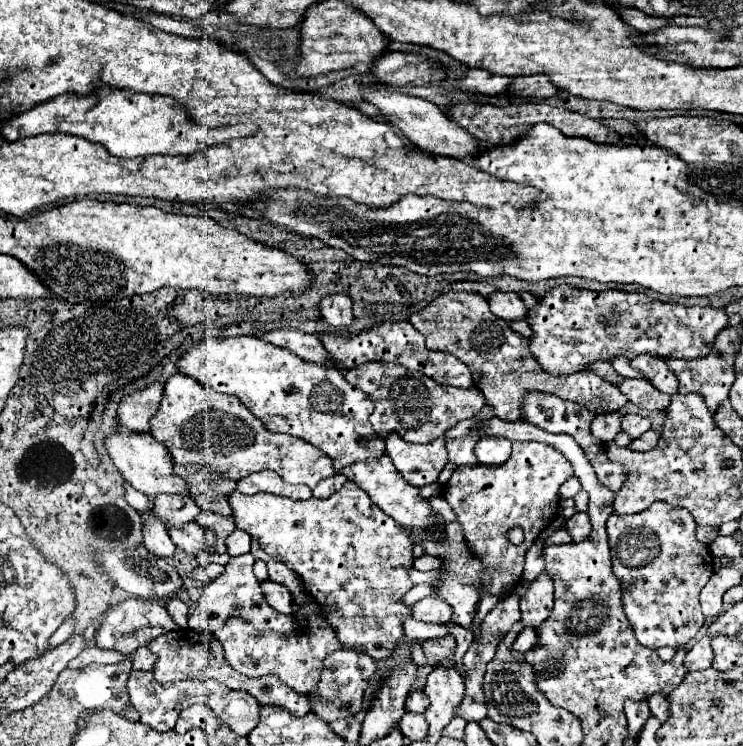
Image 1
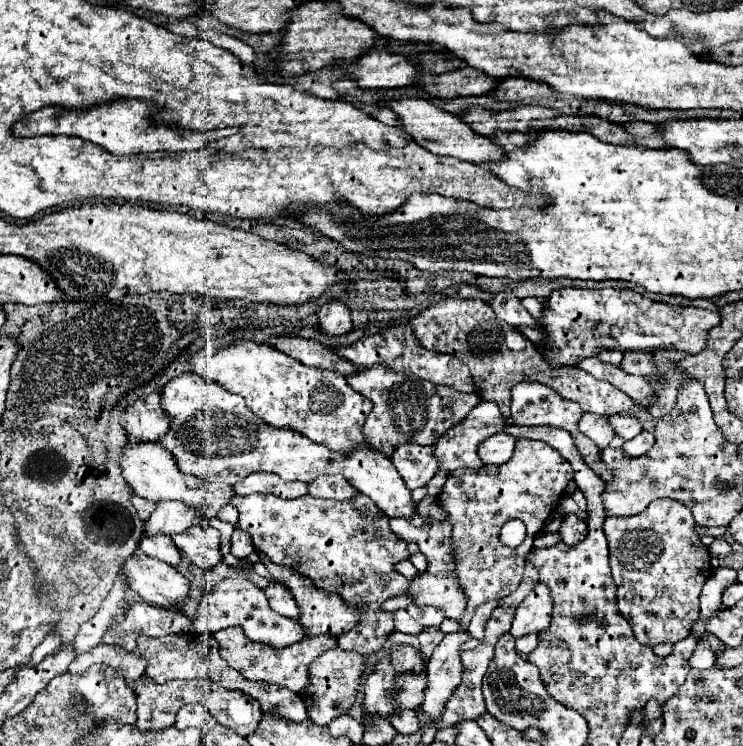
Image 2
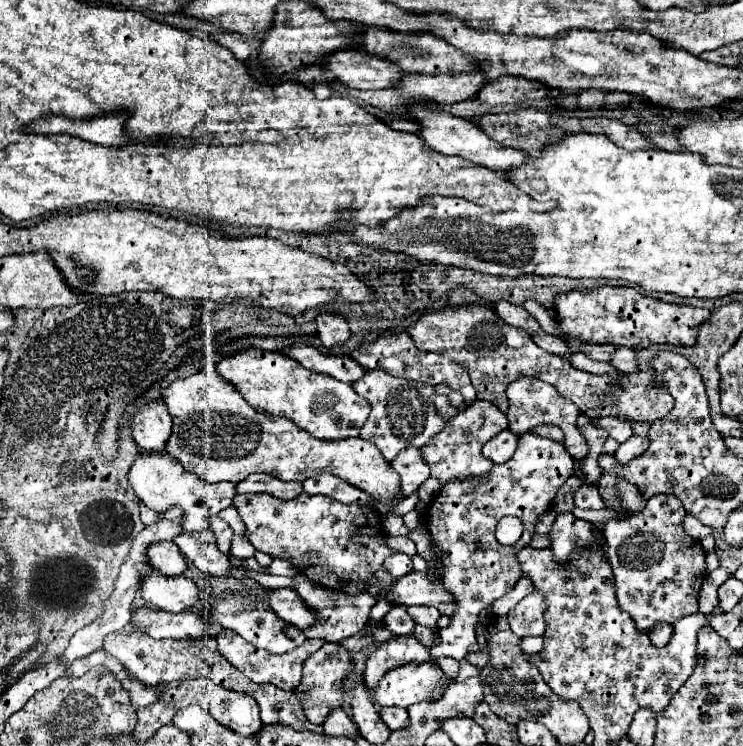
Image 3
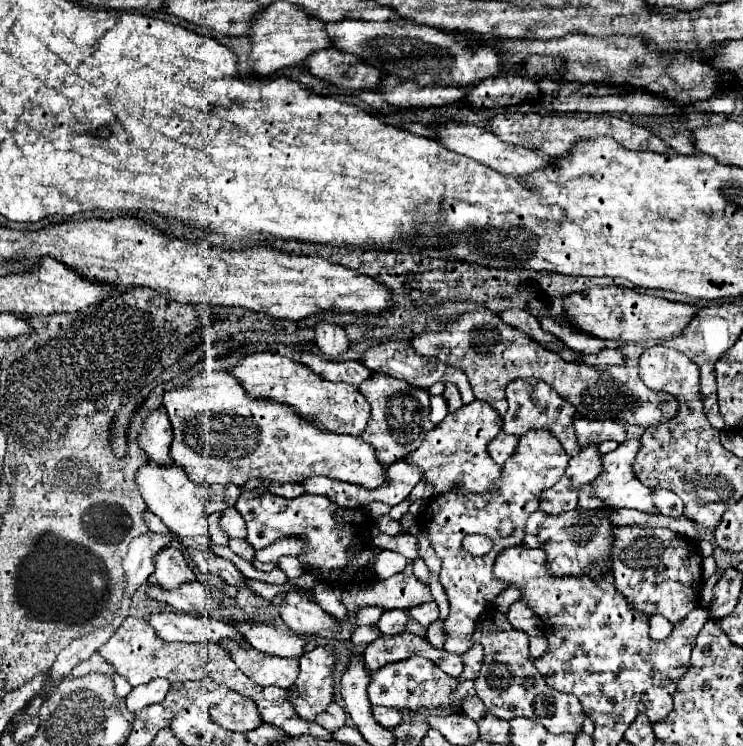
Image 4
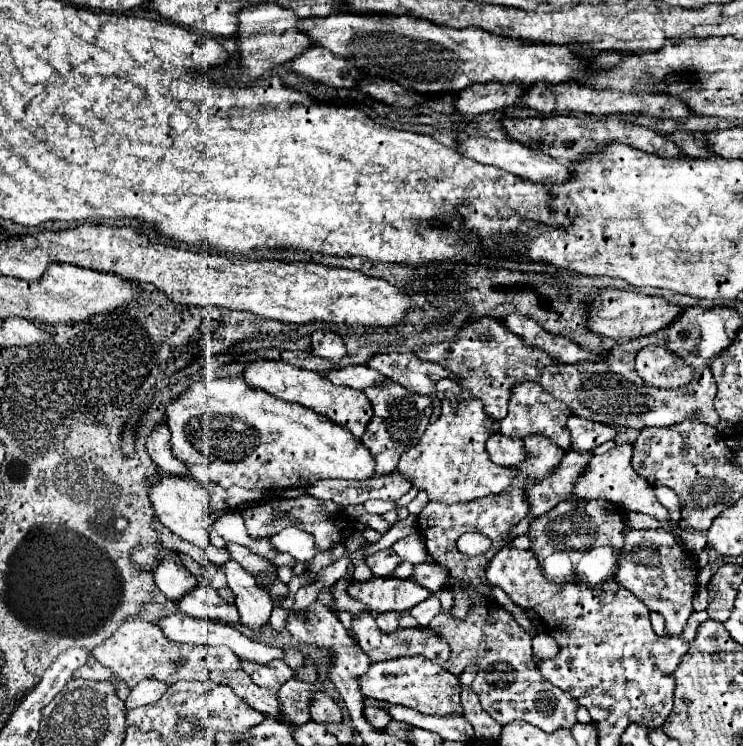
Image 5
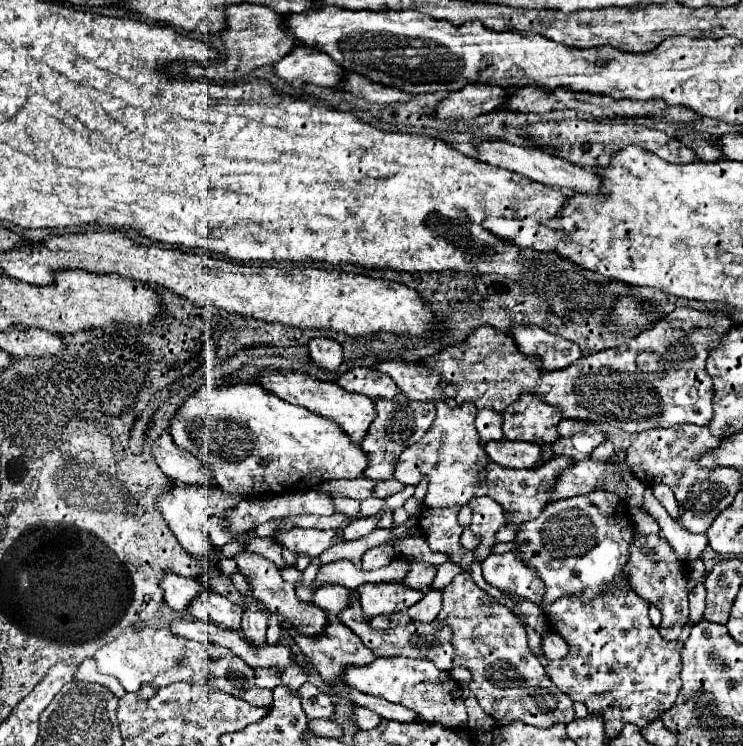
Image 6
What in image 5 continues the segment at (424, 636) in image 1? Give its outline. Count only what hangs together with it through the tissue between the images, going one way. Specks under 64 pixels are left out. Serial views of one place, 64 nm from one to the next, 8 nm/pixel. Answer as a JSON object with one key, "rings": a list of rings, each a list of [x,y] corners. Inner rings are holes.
{"rings":[[[384,612],[384,614],[378,614],[376,622],[378,626],[384,630],[384,632],[392,632],[392,630],[398,630],[398,618],[400,614],[398,612]]]}

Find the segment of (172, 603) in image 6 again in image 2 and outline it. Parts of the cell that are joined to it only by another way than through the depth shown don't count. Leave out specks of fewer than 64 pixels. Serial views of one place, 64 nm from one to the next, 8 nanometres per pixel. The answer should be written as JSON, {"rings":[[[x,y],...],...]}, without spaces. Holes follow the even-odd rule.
{"rings":[[[156,534],[154,538],[144,536],[140,540],[140,548],[142,548],[144,554],[148,554],[152,558],[158,558],[158,560],[162,560],[166,564],[176,566],[180,562],[180,552],[178,552],[176,544],[172,542],[172,538],[166,536],[166,534]]]}

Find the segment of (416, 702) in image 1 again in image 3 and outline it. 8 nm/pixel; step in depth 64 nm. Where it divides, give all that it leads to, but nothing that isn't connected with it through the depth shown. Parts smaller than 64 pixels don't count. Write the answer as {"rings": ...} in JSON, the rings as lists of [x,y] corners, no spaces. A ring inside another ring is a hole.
{"rings":[[[406,664],[394,668],[380,680],[374,692],[374,704],[410,708],[416,702],[426,702],[430,692],[444,688],[446,676],[434,664]]]}

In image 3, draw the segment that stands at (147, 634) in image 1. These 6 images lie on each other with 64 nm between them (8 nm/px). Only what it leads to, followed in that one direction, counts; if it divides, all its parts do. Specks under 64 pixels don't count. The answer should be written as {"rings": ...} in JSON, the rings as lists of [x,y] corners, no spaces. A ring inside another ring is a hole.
{"rings":[[[136,608],[130,622],[136,630],[140,628],[152,638],[200,638],[222,632],[222,626],[206,626],[204,618],[190,610],[172,614],[158,608]]]}

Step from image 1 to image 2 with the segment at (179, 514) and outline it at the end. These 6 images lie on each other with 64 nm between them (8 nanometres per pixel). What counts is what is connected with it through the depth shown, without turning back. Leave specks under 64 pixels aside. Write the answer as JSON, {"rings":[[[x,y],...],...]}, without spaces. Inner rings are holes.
{"rings":[[[162,500],[146,520],[146,532],[164,532],[168,536],[184,532],[194,524],[196,510],[180,500]]]}

